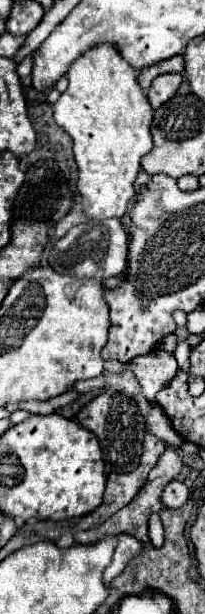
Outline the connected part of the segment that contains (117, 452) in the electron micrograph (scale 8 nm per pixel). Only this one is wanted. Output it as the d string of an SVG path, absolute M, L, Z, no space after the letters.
M106 389L80 409L80 413L76 415L76 421L98 437L108 473L112 471L126 473L136 469L138 459L142 455L142 439L146 433L146 425L144 425L142 411L132 397L128 397L122 391Z

